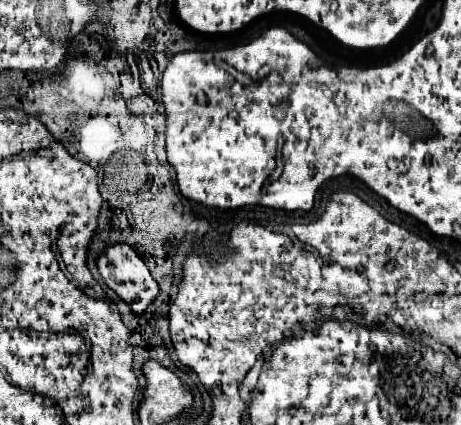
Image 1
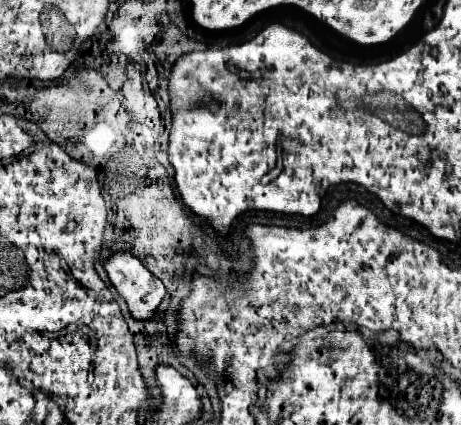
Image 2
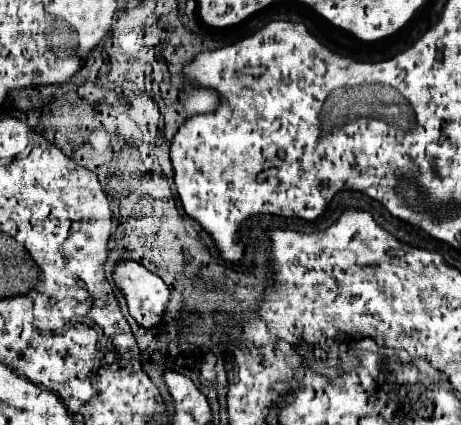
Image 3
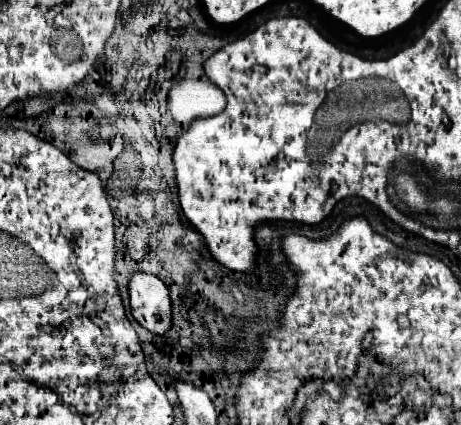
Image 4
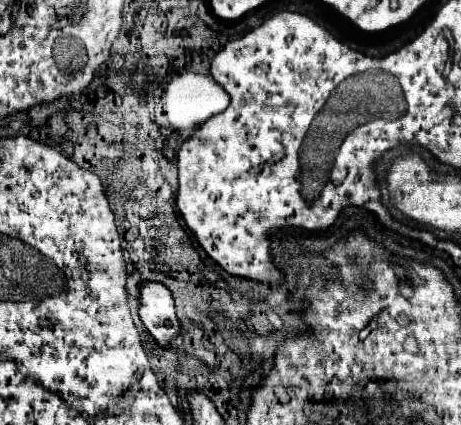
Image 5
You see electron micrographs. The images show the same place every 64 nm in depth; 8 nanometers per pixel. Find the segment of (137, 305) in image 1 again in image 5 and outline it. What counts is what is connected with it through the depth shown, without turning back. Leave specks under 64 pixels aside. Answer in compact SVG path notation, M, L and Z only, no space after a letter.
M142 282L138 292L138 314L142 324L158 340L158 344L166 346L180 332L180 322L176 318L170 290L162 282Z

